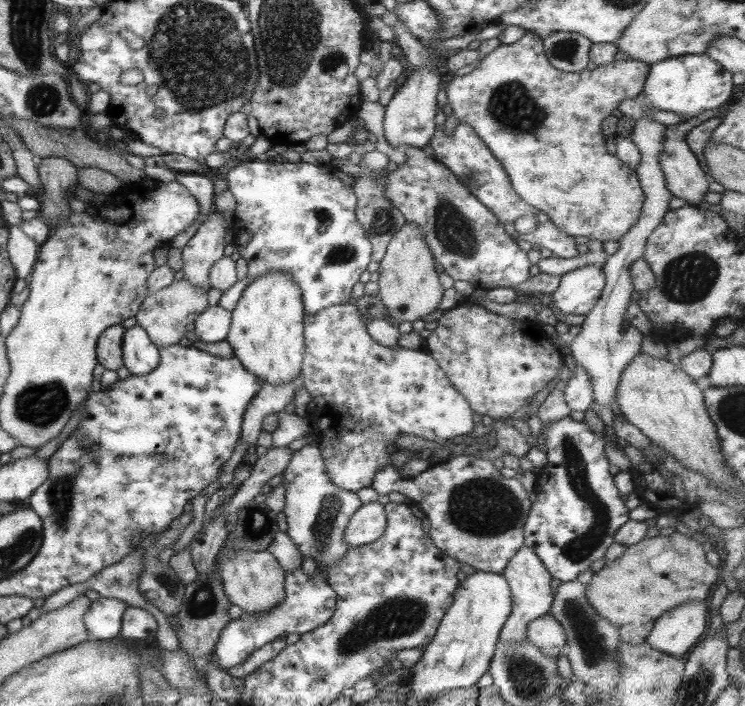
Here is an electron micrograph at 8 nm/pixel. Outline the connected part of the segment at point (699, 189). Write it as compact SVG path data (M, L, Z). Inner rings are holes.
M718 108L703 110L701 114L690 118L688 121L669 125L665 127L665 131L663 131L661 151L659 151L659 155L657 155L657 160L659 160L659 168L661 168L661 172L663 172L667 190L672 196L683 199L686 204L691 206L706 206L703 201L703 196L705 192L709 191L707 189L709 183L705 178L703 170L701 170L701 166L699 166L699 163L697 162L697 158L691 153L689 147L687 147L684 140L684 134L687 134L691 128L701 124L701 122L706 119L716 117L718 112Z

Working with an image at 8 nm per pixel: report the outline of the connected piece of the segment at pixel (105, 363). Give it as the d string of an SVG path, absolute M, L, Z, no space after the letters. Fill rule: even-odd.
M121 325L109 326L97 338L96 362L107 370L117 370L122 364L121 341L125 329Z

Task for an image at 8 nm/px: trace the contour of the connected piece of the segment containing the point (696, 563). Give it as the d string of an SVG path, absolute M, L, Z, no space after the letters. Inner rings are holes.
M681 529L673 530L669 535L662 532L654 537L641 538L637 544L627 546L619 558L606 562L599 571L593 573L591 582L585 587L585 598L601 618L609 620L617 628L619 641L637 645L646 640L653 623L665 611L681 603L705 600L711 584L717 582L719 568L707 562L701 546L694 539L687 538Z

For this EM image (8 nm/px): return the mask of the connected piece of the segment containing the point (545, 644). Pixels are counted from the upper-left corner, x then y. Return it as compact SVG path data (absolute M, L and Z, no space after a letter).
M543 614L527 622L525 636L533 646L543 652L543 656L555 659L559 650L565 646L563 628L550 614Z

